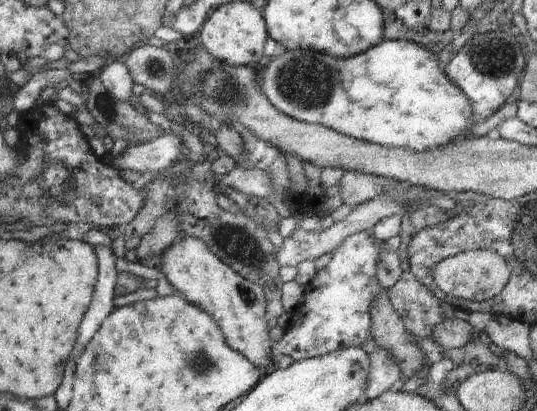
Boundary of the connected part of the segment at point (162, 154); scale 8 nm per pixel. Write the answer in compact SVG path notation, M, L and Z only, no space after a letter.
M175 133L161 135L152 141L147 141L129 147L114 157L111 152L106 152L99 160L108 156L112 166L121 174L151 172L161 173L174 164L180 153L182 138Z

